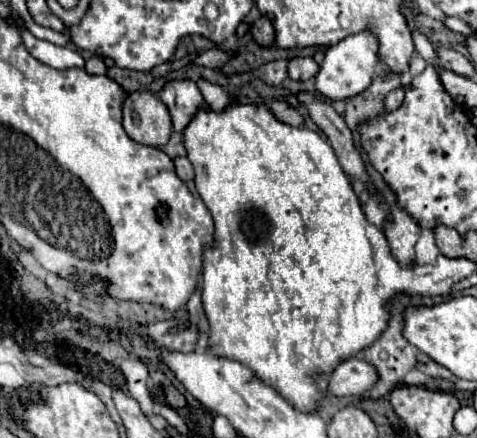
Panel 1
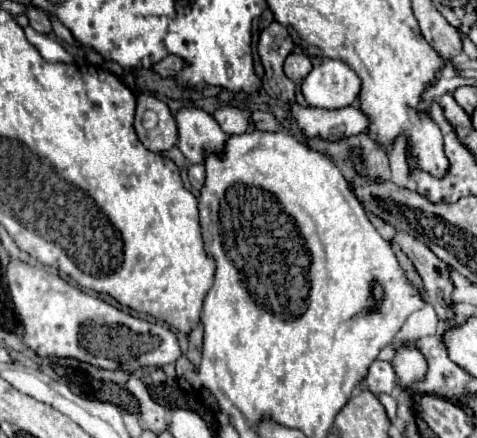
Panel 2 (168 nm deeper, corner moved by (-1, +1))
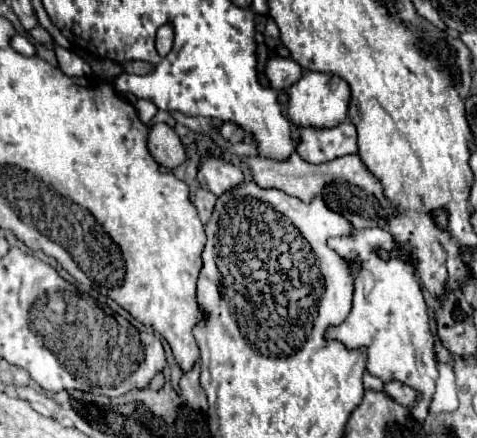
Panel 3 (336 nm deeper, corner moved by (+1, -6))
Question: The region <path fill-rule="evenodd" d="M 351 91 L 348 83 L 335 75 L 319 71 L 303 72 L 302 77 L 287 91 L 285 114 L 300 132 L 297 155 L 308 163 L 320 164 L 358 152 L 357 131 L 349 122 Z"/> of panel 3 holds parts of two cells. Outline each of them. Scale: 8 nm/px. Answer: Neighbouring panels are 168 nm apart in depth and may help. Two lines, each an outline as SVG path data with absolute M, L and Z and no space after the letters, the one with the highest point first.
M305 70L302 77L287 91L285 114L298 128L329 129L349 120L350 97L350 87L344 79L319 71Z
M352 122L339 123L329 129L298 128L301 143L297 155L308 163L320 164L358 152L357 131Z

